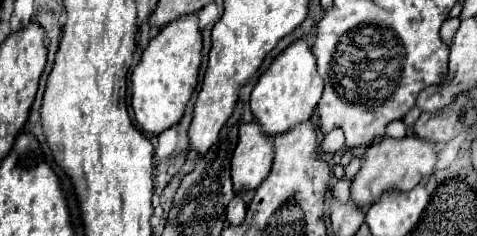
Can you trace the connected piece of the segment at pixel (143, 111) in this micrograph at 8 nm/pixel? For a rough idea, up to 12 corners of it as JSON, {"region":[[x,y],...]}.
{"region":[[198,16],[164,26],[132,70],[136,124],[178,124],[198,84]]}

